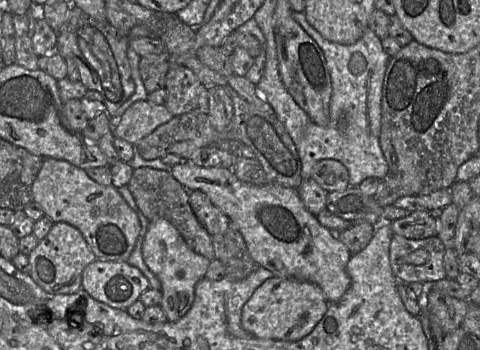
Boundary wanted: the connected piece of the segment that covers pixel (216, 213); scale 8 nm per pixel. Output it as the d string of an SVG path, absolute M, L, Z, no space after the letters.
M189 191L189 204L197 219L211 236L223 235L226 232L229 218L210 201L204 192Z

